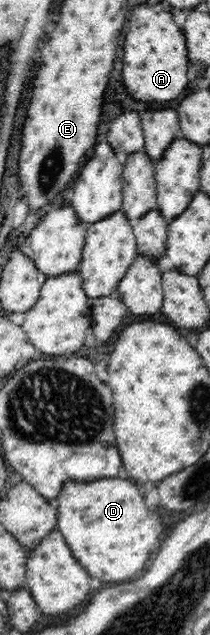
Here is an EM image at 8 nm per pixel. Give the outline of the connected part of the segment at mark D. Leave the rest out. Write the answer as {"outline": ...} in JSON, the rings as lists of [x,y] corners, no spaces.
{"outline":[[[102,478],[88,483],[69,479],[62,484],[62,489],[56,499],[58,499],[58,503],[54,502],[54,505],[57,509],[57,526],[70,546],[72,554],[80,563],[84,563],[88,573],[92,573],[104,581],[130,579],[138,569],[142,569],[146,565],[150,553],[159,548],[158,543],[162,537],[162,529],[164,529],[162,521],[160,521],[160,513],[146,507],[140,489],[130,479]]]}

